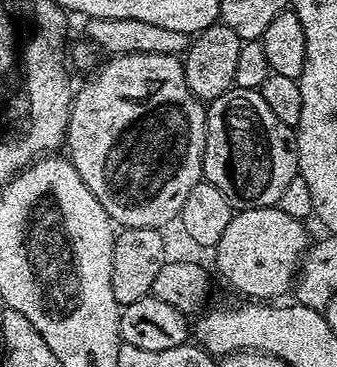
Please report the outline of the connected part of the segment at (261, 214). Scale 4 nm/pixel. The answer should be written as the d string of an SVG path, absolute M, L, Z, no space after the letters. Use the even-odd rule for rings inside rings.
M277 206L238 210L227 229L223 229L223 237L219 237L215 248L218 273L250 300L276 300L273 299L276 295L283 294L288 287L290 290L301 256L310 246L305 226L302 220L287 217Z

